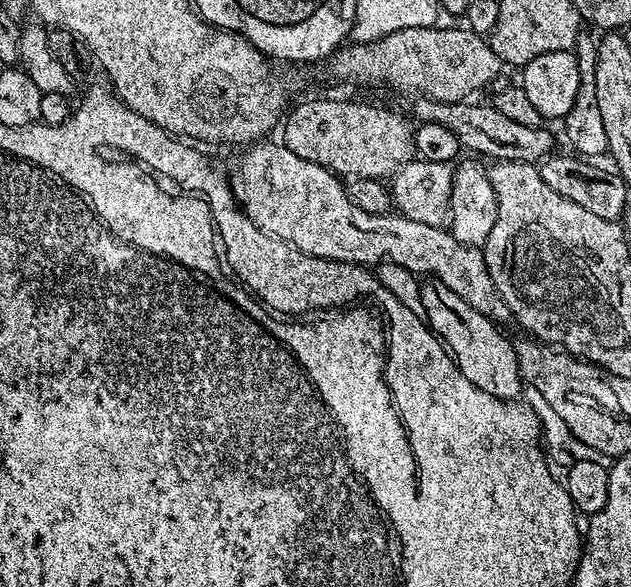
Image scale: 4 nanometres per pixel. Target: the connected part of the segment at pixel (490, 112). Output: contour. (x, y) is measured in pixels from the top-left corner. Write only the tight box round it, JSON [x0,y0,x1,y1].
[413,99,554,164]

